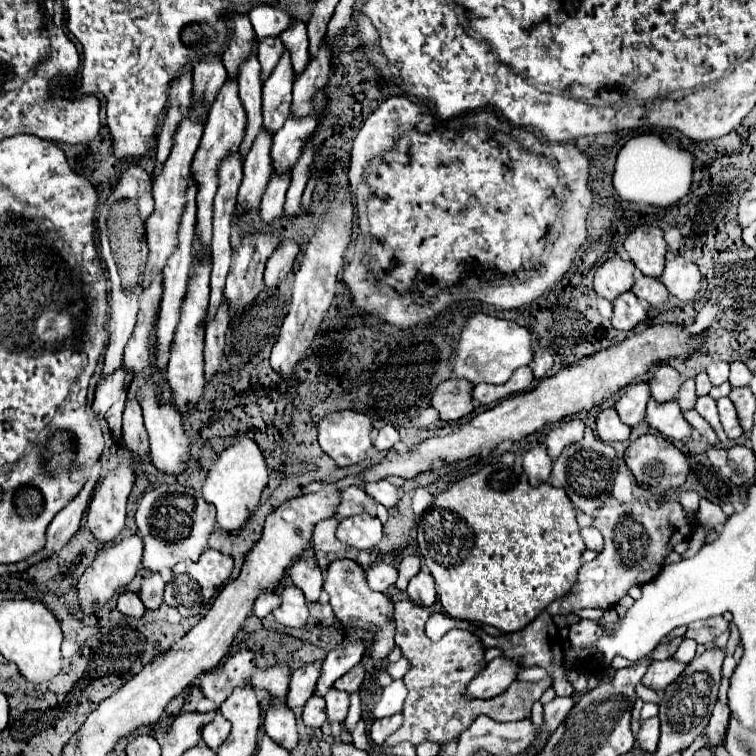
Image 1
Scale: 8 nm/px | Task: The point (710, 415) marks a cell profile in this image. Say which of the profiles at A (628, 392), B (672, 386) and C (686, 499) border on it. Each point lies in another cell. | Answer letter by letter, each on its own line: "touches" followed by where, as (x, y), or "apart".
A: apart
B: apart
C: apart

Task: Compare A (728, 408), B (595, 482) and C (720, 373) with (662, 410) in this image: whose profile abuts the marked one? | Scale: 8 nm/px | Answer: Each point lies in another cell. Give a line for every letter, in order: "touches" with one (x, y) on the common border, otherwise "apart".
A: apart
B: apart
C: apart

